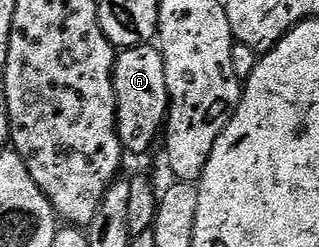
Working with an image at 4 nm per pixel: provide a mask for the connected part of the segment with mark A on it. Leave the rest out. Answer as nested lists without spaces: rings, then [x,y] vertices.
[[[153,43],[121,49],[114,57],[114,93],[118,111],[118,137],[127,153],[142,156],[154,143],[159,143],[160,133],[170,110],[168,78],[164,74],[162,49]]]

